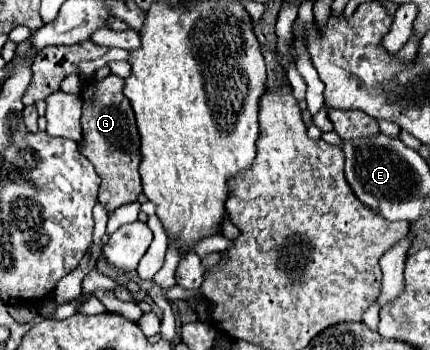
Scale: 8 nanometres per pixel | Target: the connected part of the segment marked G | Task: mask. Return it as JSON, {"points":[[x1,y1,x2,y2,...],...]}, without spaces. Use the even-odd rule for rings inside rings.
{"points":[[109,75,103,81,89,81,83,89,83,155,93,163,101,177,99,201,107,211,115,211,125,203,137,201,141,193,139,179,139,131,129,99,123,95,125,81,117,75]]}

